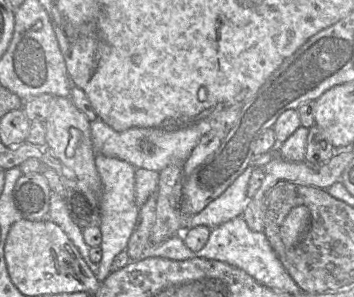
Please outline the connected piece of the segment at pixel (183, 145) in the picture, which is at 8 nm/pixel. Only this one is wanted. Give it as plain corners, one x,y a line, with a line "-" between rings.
96,118
90,121
90,129
96,155
118,158
130,163
135,168
160,173
169,165
183,165
198,144
207,126
206,122
199,122
175,131
166,131
159,128
130,128
117,131
101,119

